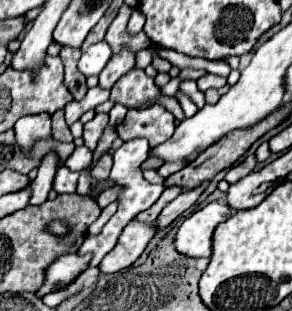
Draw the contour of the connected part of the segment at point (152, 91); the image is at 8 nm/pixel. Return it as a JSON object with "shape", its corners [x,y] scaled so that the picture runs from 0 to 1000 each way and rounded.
{"shape":[[[455,219],[442,225],[442,238],[414,244],[408,264],[380,283],[380,322],[408,328],[435,347],[469,347],[497,328],[524,328],[524,334],[558,334],[565,347],[579,347],[599,367],[599,386],[620,392],[634,386],[634,367],[620,354],[620,341],[606,334],[599,315],[572,315],[572,309],[545,309],[545,283],[531,277],[524,251],[510,251],[490,225]]]}

